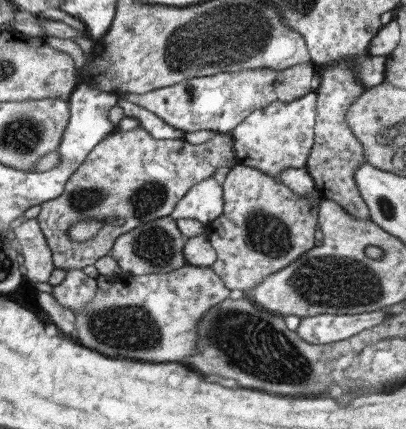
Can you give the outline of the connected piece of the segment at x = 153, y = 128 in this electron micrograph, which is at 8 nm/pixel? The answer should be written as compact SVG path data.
M119 96L117 104L123 109L126 117L133 117L139 121L139 127L147 131L154 139L182 139L183 131L170 127L163 119L151 111L131 104L126 96Z

